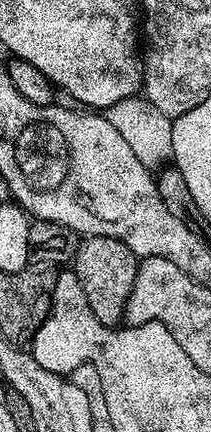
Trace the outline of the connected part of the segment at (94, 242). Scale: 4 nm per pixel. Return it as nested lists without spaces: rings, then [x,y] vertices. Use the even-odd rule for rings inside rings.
[[[90,236],[81,239],[76,250],[74,271],[78,282],[82,282],[86,302],[90,302],[90,310],[94,310],[94,318],[98,318],[98,322],[116,326],[124,320],[124,307],[130,298],[130,290],[134,290],[137,267],[138,258],[118,238]]]

